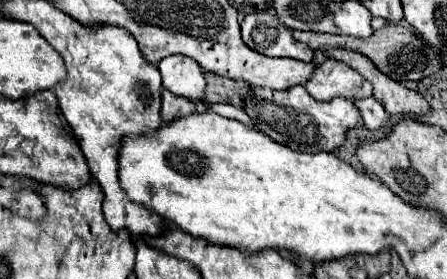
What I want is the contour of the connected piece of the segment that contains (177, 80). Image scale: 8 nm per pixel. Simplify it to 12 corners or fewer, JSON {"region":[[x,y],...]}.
{"region":[[185,55],[159,63],[163,87],[173,95],[203,99],[205,77]]}

